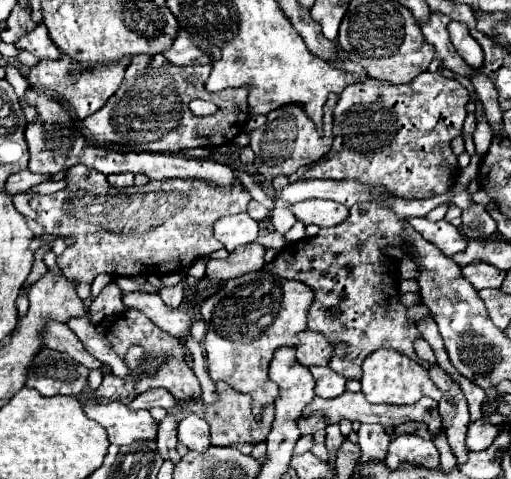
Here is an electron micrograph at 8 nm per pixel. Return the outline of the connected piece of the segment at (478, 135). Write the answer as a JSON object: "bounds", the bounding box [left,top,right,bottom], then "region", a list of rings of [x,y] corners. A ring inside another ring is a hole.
{"bounds":[474,118,494,156],"region":[[[486,118],[478,120],[478,128],[476,128],[476,132],[474,132],[474,144],[476,144],[476,154],[478,154],[478,156],[486,154],[486,150],[490,148],[492,136],[494,136],[494,134],[492,134],[492,130],[490,130]]]}

